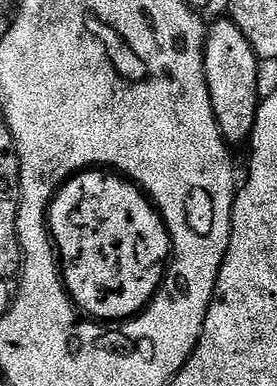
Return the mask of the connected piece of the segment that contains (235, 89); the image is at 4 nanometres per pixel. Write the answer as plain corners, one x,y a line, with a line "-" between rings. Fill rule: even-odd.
228,19
217,21
208,30
205,39
205,82
211,95
211,107
221,128
221,134
230,146
237,147
250,140
257,118
257,65
259,59
247,43
247,35

